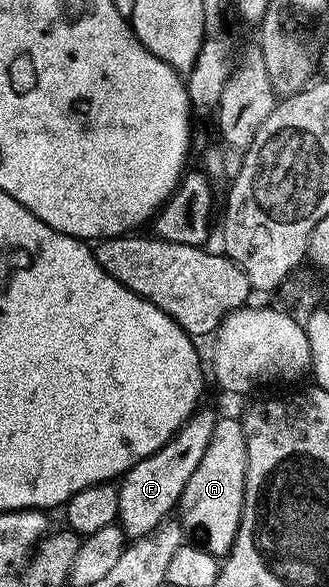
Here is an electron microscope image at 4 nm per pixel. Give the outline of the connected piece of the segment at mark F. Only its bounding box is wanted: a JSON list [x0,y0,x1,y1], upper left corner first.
[117,406,215,538]

